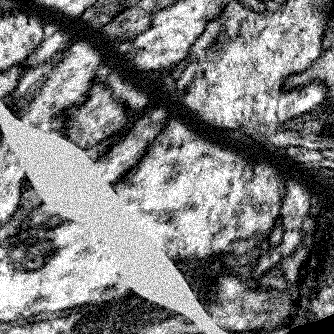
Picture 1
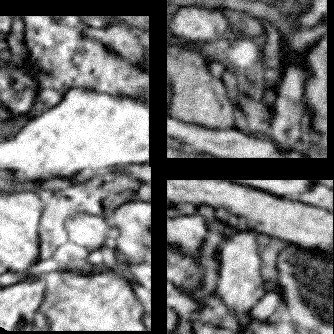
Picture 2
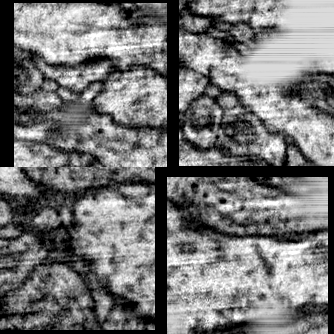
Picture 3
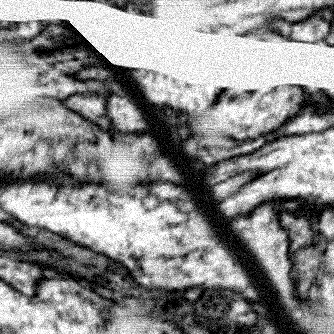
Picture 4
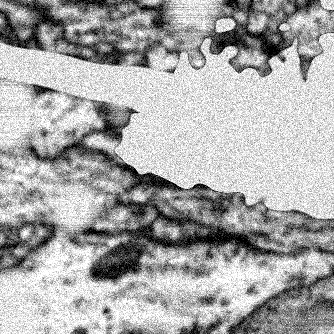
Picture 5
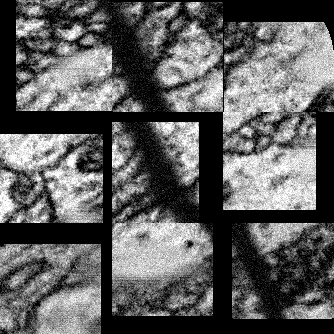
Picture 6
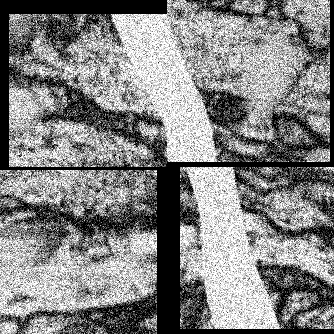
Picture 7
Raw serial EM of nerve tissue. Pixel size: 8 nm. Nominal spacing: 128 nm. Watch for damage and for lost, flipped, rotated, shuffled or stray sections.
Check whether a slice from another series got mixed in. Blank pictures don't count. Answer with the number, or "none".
2

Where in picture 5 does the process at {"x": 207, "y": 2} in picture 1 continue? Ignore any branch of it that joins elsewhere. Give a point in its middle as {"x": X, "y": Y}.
{"x": 52, "y": 123}

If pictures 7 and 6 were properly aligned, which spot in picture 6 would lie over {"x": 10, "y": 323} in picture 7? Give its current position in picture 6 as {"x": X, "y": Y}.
{"x": 278, "y": 260}

